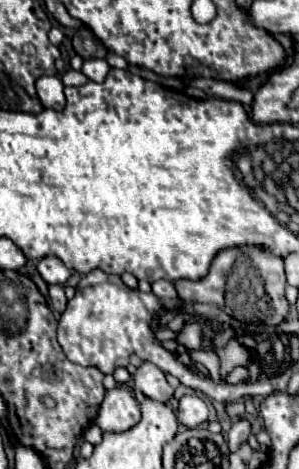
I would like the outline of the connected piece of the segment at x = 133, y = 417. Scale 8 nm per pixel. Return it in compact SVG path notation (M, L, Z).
M115 387L105 393L95 423L101 427L101 431L119 433L137 425L139 419L141 419L141 411L135 397L125 387Z

